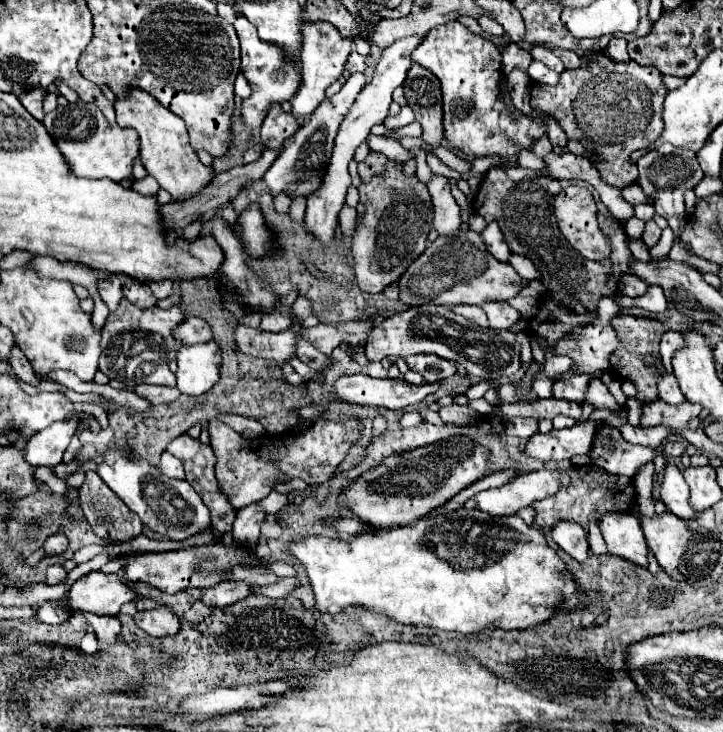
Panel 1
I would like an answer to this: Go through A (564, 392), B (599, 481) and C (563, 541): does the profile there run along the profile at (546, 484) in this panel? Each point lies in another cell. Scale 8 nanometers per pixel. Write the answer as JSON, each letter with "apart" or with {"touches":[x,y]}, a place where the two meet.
{"A":"apart","B":{"touches":[558,488]},"C":"apart"}

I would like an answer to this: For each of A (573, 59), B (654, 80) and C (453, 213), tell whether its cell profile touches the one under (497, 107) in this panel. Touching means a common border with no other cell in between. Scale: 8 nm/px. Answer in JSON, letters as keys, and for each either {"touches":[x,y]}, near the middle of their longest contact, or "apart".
{"A":"apart","B":{"touches":[555,120]},"C":"apart"}

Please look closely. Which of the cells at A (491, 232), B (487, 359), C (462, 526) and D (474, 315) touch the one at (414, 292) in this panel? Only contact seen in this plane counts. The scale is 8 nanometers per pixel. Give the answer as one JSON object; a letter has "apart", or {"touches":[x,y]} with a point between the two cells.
{"A":{"touches":[489,251]},"B":{"touches":[431,303]},"C":"apart","D":{"touches":[464,304]}}

